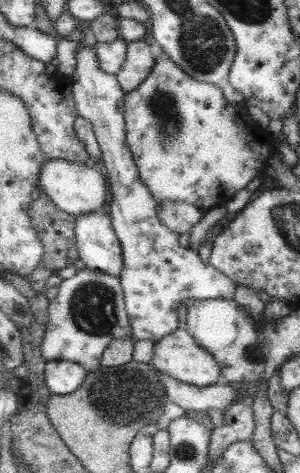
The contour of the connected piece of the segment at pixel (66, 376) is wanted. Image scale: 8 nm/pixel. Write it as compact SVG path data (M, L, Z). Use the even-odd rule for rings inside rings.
M48 361L44 369L44 383L51 394L67 395L81 387L86 374L86 369L73 361Z

